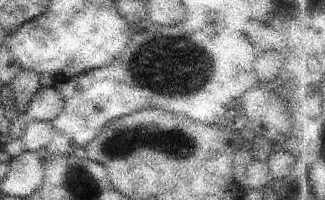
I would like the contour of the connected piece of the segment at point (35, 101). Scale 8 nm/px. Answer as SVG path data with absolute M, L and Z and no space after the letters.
M55 85L42 86L31 99L27 109L28 120L54 121L63 110L64 98Z

